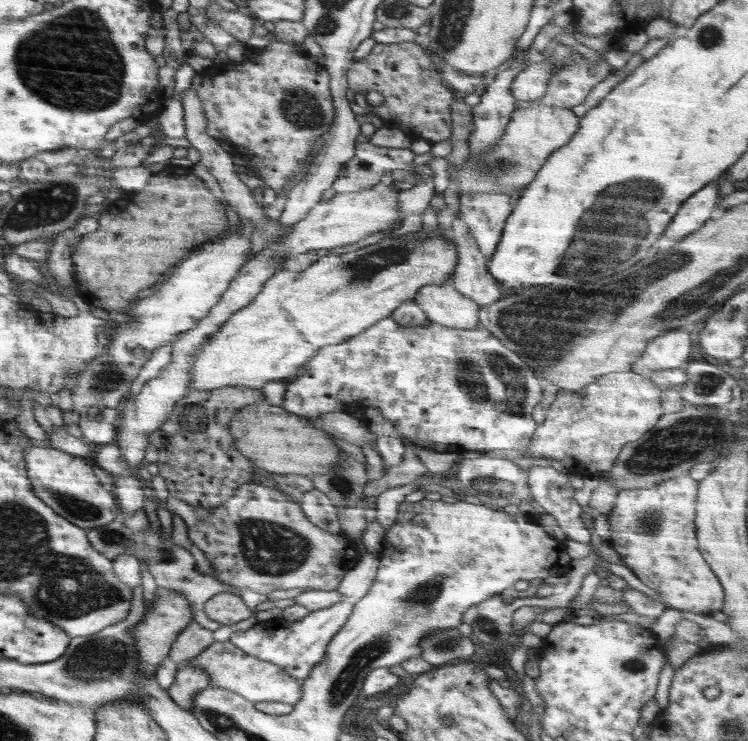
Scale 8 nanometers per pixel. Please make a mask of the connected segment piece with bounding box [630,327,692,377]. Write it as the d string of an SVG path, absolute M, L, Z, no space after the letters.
M681 327L670 332L664 332L664 334L658 334L656 338L648 342L644 354L638 358L638 362L636 362L634 366L630 366L630 370L634 370L634 372L647 377L647 375L650 374L650 372L654 372L654 370L684 367L684 362L691 360L690 352L692 346L690 345L689 331L690 328Z

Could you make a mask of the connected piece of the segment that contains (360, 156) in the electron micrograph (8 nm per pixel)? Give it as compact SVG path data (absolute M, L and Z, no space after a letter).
M370 141L355 143L354 157L342 164L340 175L332 183L332 190L342 192L364 192L380 183L384 174L396 168L408 168L416 154L408 148L376 146Z

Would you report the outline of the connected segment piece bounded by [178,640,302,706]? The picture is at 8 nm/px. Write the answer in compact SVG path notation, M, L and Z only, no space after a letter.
M230 640L224 642L213 641L201 653L188 661L182 662L178 669L184 666L200 668L200 670L206 672L210 682L209 686L235 692L251 703L280 701L294 706L302 695L302 683L299 680L292 678L290 674L286 674L285 670L271 662L251 657L250 654L234 646Z

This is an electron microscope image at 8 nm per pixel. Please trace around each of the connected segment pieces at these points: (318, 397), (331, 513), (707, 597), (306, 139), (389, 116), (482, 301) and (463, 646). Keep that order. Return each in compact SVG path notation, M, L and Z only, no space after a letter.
M384 318L377 321L373 326L364 330L362 334L358 334L346 342L340 342L336 345L327 345L318 349L318 352L309 362L299 371L299 375L285 381L286 393L282 399L282 408L288 412L305 418L318 418L320 414L328 414L330 412L343 412L349 415L361 414L366 409L376 409L382 412L382 418L390 420L392 426L398 433L408 439L414 446L418 446L430 451L439 453L458 453L462 454L472 450L507 450L514 449L517 452L523 452L522 458L532 458L526 456L525 450L529 444L531 434L536 431L537 424L532 418L532 410L536 404L542 399L542 384L534 378L532 370L522 362L522 358L514 351L508 350L497 340L494 335L488 333L482 327L473 330L461 330L447 328L446 326L432 323L428 327L402 327L396 326L394 320Z
M310 489L302 497L302 504L300 505L306 518L314 526L317 526L325 533L334 534L334 536L336 534L343 534L340 523L338 523L335 506L330 502L330 498L324 492L318 489Z
M690 475L644 489L622 489L608 514L608 542L638 580L661 595L666 607L710 615L722 610L725 594L697 544L696 498L698 481Z
M280 41L270 43L270 45L263 49L255 47L248 48L245 51L245 59L241 63L228 62L208 67L205 74L198 76L196 94L198 94L202 109L204 110L204 116L206 116L206 134L209 134L213 139L222 139L232 144L232 146L236 146L239 151L239 159L242 160L244 167L252 171L255 176L259 177L266 186L278 193L282 192L282 190L286 188L286 185L292 182L292 178L298 172L299 168L303 166L302 160L309 156L309 152L313 148L316 140L321 136L325 136L332 122L334 122L335 109L329 82L330 75L327 69L310 59L306 51L300 45L292 45L291 43Z
M410 41L377 42L367 56L354 58L346 71L346 76L347 85L355 94L362 96L366 96L368 92L383 94L384 102L369 110L373 110L391 128L402 130L412 142L424 139L433 144L442 142L451 135L453 94L422 45Z
M460 212L452 222L452 230L450 241L456 247L457 262L450 282L480 308L499 302L502 299L501 288L488 272L487 258L470 234L466 222L460 220Z
M458 627L448 629L438 629L428 633L418 641L418 646L422 650L422 658L432 666L455 665L456 663L468 661L468 656L476 654L476 640L473 636L462 636Z

